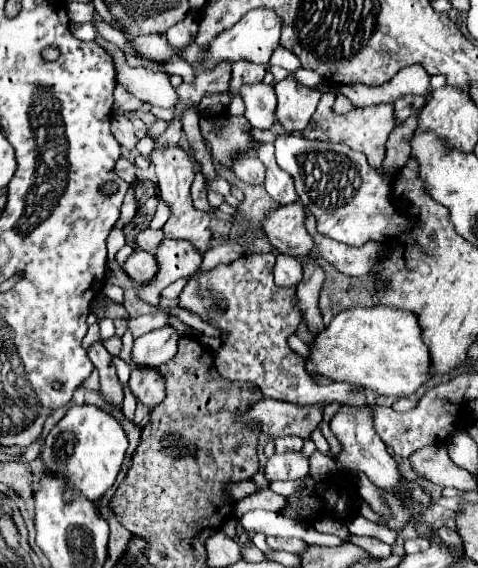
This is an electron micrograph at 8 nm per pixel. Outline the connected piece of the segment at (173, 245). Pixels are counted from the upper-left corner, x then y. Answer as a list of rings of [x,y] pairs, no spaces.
[[[163,239],[153,255],[157,261],[157,273],[151,281],[143,283],[143,287],[137,291],[137,297],[157,305],[159,291],[181,277],[193,275],[201,265],[201,255],[191,243],[177,239]]]

